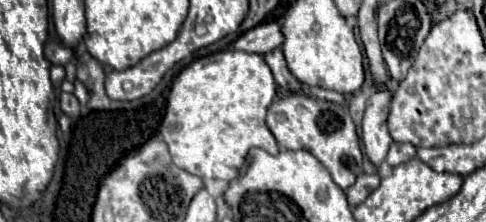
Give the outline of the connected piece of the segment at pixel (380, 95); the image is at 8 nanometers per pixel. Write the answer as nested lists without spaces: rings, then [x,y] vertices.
[[[382,86],[368,100],[368,108],[362,120],[364,150],[374,166],[380,166],[386,160],[388,148],[392,144],[392,138],[386,128],[388,110],[390,110],[390,94],[388,94],[388,88]]]

